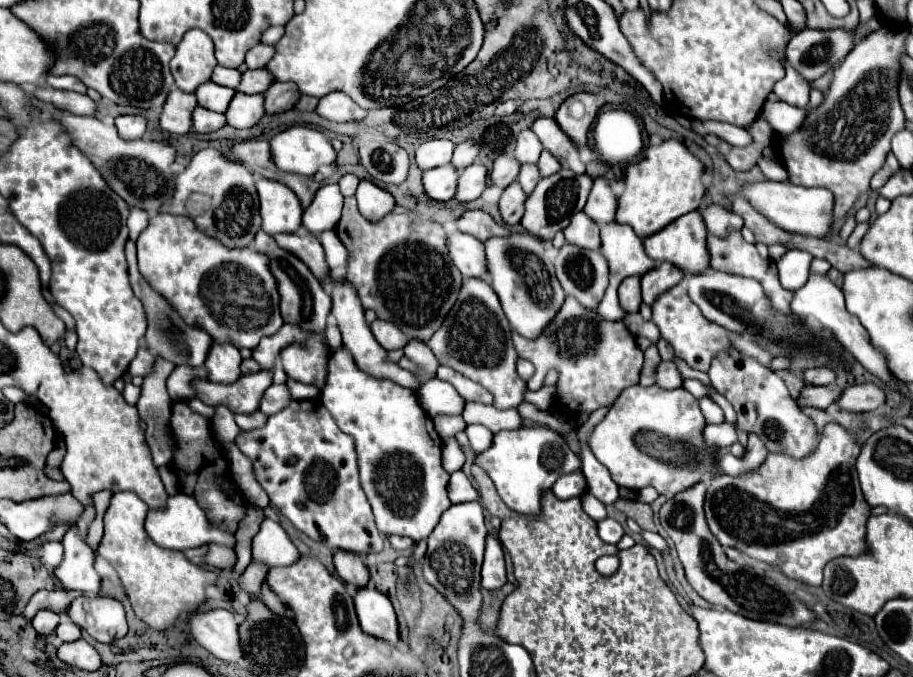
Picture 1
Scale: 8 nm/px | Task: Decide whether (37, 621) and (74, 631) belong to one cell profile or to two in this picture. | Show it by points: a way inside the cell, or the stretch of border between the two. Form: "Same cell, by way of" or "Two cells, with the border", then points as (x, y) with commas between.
Two cells, with the border (52, 635), (54, 633), (54, 630), (56, 629), (56, 626), (58, 626), (59, 621), (61, 621), (62, 617)

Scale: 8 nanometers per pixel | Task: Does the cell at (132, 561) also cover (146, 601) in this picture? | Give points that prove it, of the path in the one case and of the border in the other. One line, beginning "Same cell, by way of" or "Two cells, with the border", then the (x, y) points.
Same cell, by way of (143, 565)

